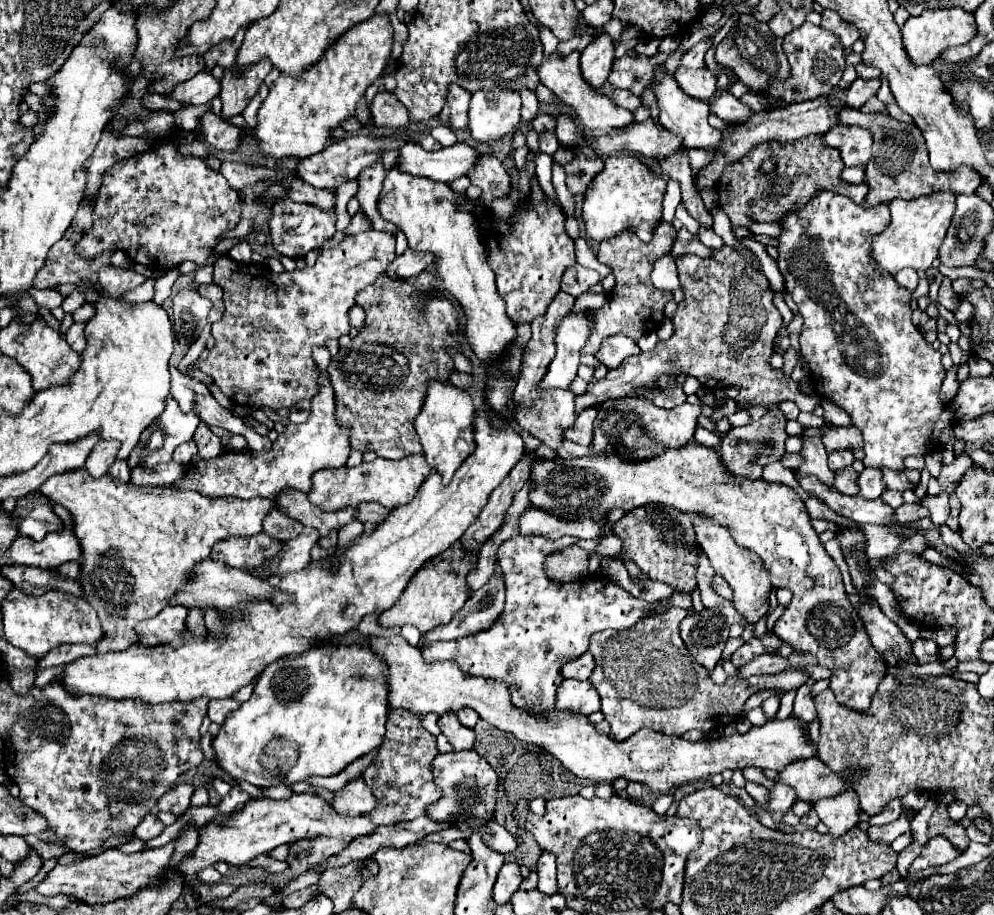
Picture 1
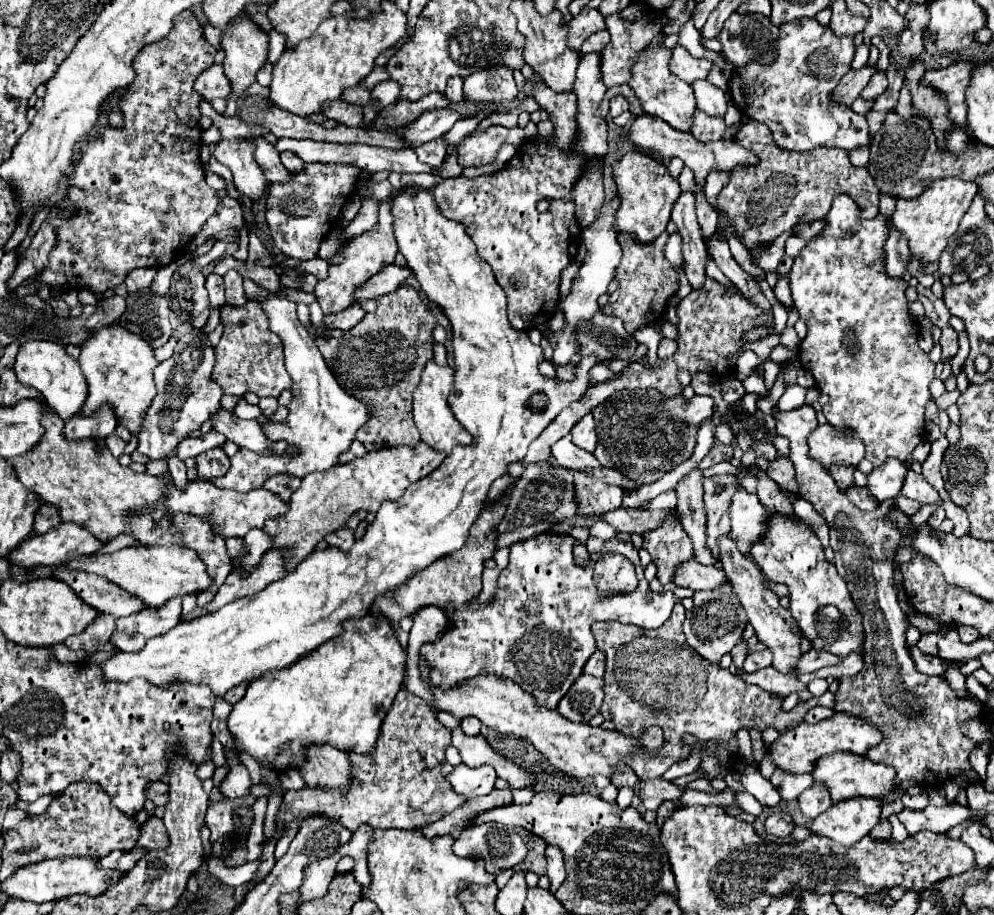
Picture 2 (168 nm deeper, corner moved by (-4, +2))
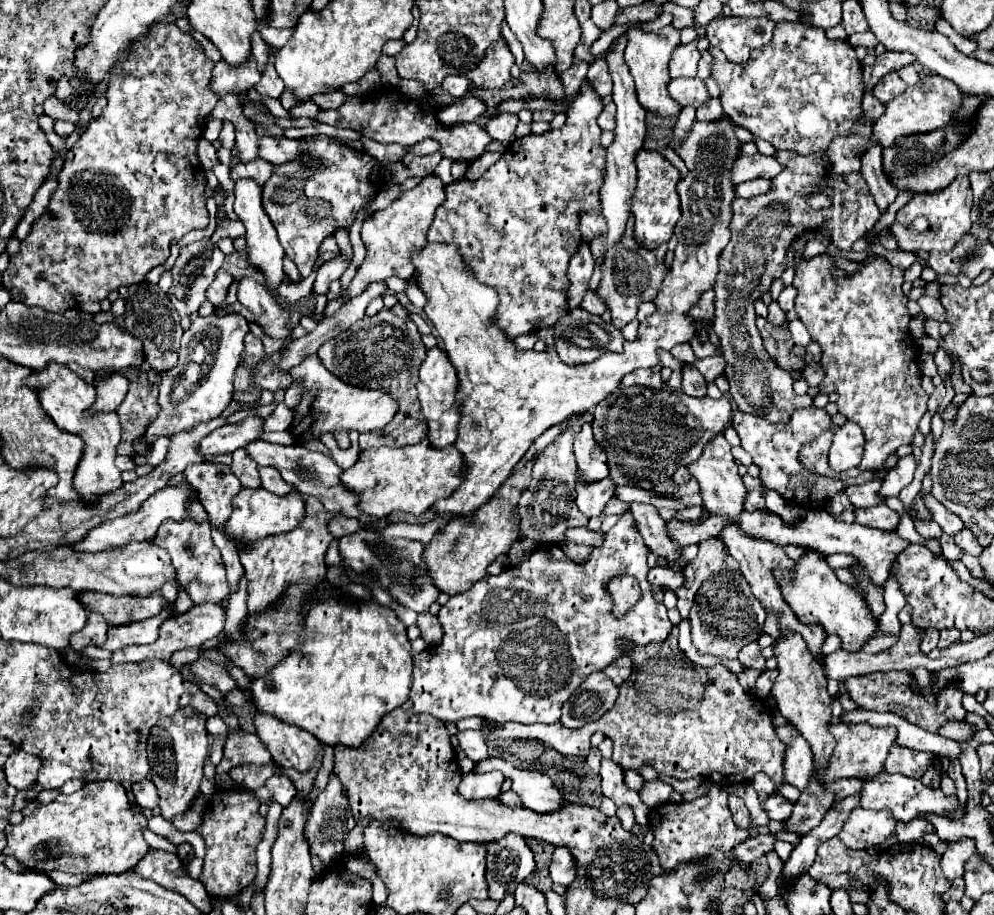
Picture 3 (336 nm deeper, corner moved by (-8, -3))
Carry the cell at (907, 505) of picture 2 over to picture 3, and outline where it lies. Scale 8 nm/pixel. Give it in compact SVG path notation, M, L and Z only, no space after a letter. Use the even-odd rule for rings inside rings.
M914 518L914 526L916 532L924 538L938 538L942 534L942 528L934 522L934 520L922 520L922 518Z

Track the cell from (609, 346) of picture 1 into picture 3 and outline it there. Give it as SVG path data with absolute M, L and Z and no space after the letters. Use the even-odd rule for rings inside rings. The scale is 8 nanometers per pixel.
M568 310L568 314L554 324L554 330L556 330L556 352L562 362L572 366L592 362L604 352L622 352L622 346L626 342L622 332L612 322L604 322L600 316L586 314L586 310Z

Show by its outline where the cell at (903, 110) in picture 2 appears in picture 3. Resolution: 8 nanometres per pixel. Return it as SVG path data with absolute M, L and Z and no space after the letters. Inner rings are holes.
M912 64L910 66L904 66L902 70L898 70L898 74L906 82L906 86L914 86L920 80L920 76L918 76L918 72L916 72L916 68Z

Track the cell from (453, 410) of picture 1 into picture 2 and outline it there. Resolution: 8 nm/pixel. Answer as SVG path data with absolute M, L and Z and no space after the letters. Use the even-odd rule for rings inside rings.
M428 361L418 387L414 389L414 423L422 435L422 441L428 443L432 449L446 451L454 449L454 445L468 445L470 443L470 433L458 425L454 415L450 413L448 407L448 395L452 390L452 381L454 381L454 369L450 365L438 365L434 361Z

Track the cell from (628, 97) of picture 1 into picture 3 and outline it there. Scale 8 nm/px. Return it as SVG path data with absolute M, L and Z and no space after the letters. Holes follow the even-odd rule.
M612 102L606 104L604 110L602 110L602 114L600 114L600 118L598 118L598 126L602 130L614 130L614 114L616 114L614 104Z

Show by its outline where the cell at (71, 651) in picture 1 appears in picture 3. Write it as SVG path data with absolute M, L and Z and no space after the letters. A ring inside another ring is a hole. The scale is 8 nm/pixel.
M90 612L86 626L78 632L70 636L70 648L76 652L82 652L86 646L94 644L94 646L102 646L106 642L106 632L108 632L108 624L104 622L104 618L100 614Z

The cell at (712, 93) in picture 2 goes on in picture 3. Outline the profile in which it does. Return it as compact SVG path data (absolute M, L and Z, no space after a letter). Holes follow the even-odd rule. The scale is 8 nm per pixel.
M676 78L676 80L670 80L668 90L670 90L670 96L674 100L678 100L682 106L700 108L700 106L706 106L708 100L710 100L708 88L706 88L704 80L700 80L700 78Z

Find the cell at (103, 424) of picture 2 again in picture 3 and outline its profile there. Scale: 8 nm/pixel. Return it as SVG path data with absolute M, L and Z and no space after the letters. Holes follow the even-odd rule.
M118 372L104 378L98 376L94 380L94 386L98 396L94 406L88 410L88 416L96 416L102 412L116 412L116 408L122 404L122 400L128 394L128 380Z

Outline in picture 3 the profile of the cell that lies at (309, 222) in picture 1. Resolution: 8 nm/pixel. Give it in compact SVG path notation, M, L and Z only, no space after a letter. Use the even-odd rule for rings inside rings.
M332 136L300 140L300 150L304 154L298 160L274 168L272 178L262 186L262 206L278 232L286 256L306 278L314 268L320 242L338 228L351 226L356 212L374 198L376 188L368 176L376 160L370 154L344 148L342 140Z

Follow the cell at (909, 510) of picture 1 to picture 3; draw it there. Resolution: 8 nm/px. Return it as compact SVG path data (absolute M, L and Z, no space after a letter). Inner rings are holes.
M942 532L942 536L940 536L940 546L942 546L942 554L944 554L946 560L960 560L962 550L954 544L954 540L952 540L950 534Z

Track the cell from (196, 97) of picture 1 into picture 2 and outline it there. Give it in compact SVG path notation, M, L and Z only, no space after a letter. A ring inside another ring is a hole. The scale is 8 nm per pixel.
M214 63L210 69L206 69L194 83L194 89L206 99L206 101L212 101L212 99L218 99L218 97L228 97L230 91L232 91L232 85L228 81L228 77L224 75L222 71L222 65Z

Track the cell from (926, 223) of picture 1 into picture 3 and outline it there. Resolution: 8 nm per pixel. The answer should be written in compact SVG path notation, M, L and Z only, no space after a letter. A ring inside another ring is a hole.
M958 176L950 184L950 188L944 188L944 190L940 190L936 194L928 194L928 192L916 194L904 208L898 210L896 220L890 226L890 234L896 238L898 248L906 250L906 252L918 252L918 250L924 250L924 252L932 252L932 250L946 252L946 250L952 250L954 244L962 238L962 234L972 228L970 212L972 212L970 180L966 176ZM916 216L924 216L928 220L930 228L924 230L924 232L916 232L912 228L912 222L914 222Z

